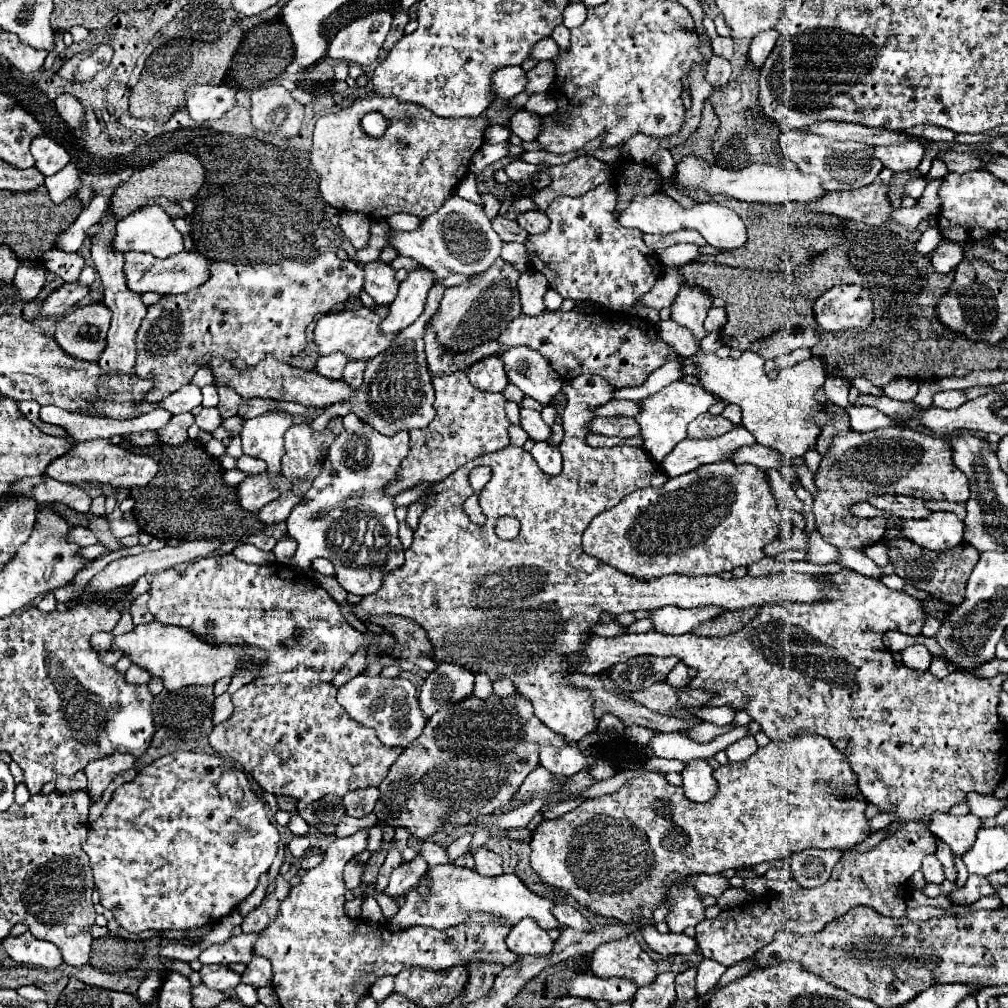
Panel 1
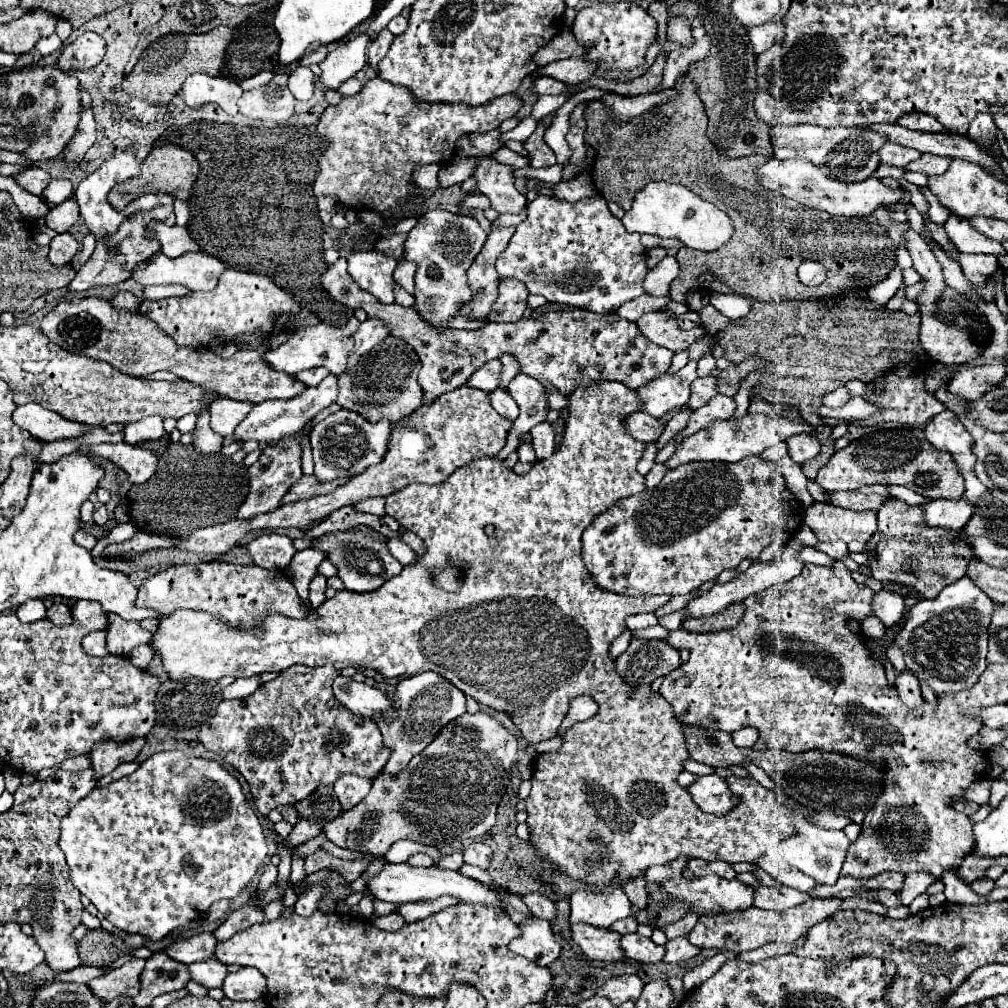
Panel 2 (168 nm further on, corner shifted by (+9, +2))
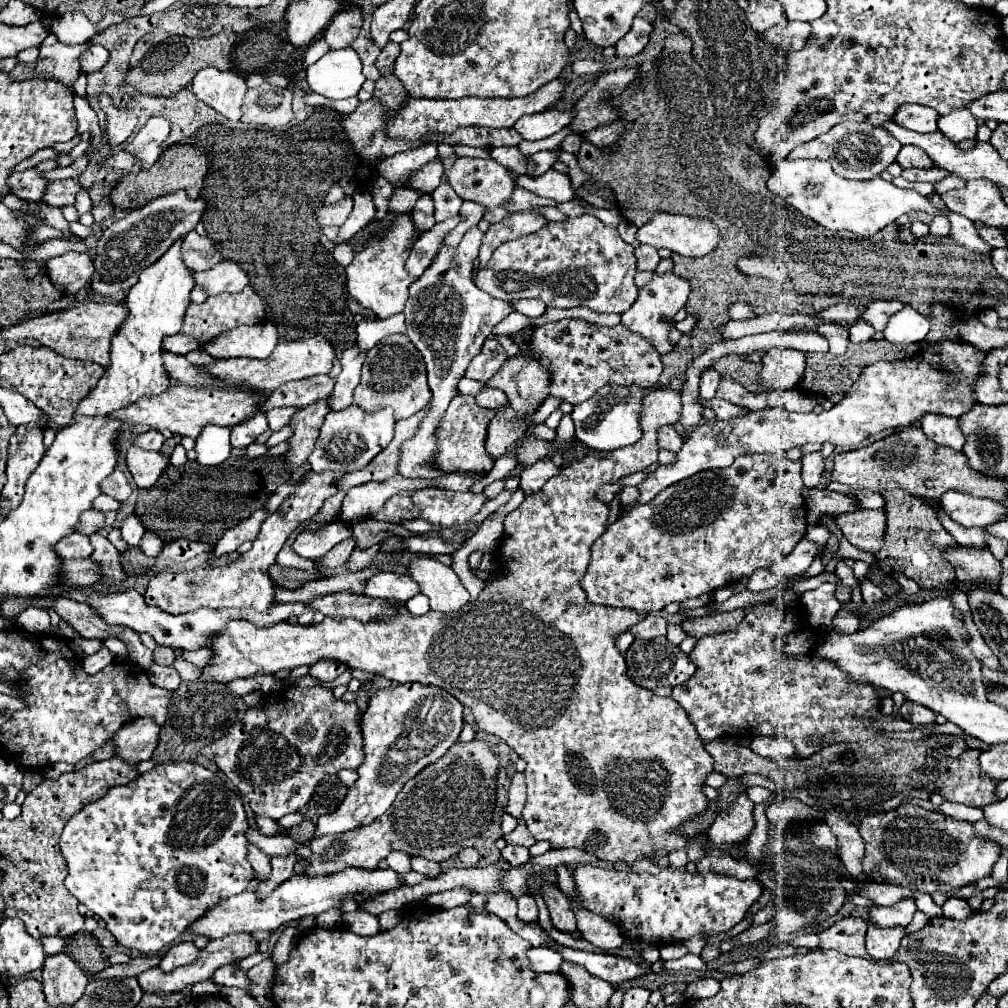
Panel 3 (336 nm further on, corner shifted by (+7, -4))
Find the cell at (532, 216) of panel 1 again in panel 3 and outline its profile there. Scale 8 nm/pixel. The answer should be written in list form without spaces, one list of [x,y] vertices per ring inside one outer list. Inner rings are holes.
[[[459,157],[445,177],[461,199],[475,201],[487,209],[501,207],[515,187],[509,171],[489,157]]]

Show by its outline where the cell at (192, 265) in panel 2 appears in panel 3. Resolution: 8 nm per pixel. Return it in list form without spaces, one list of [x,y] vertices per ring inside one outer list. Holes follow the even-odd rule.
[[[221,261],[209,271],[195,273],[197,285],[205,287],[209,295],[219,293],[237,293],[249,285],[247,273],[235,261]]]

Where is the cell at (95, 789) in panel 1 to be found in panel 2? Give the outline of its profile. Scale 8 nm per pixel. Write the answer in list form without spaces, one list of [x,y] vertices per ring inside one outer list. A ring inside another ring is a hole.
[[[143,737],[131,739],[127,743],[115,743],[115,741],[95,743],[95,747],[89,753],[91,769],[95,771],[95,777],[101,779],[101,777],[109,775],[117,765],[127,763],[127,761],[135,761],[135,757],[143,745],[145,745]]]

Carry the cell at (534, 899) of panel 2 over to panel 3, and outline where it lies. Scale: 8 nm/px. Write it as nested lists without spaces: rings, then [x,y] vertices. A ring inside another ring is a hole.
[[[525,895],[525,897],[519,897],[517,899],[517,905],[519,905],[519,919],[521,921],[537,921],[539,917],[539,911],[537,911],[537,905],[535,905],[535,899],[531,895]]]

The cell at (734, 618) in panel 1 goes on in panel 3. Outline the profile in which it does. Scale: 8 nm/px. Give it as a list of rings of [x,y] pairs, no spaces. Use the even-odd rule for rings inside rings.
[[[735,609],[729,613],[711,613],[705,617],[695,617],[695,619],[685,619],[683,621],[683,631],[691,637],[703,637],[703,635],[713,635],[721,631],[731,631],[735,629],[745,617],[745,609]]]

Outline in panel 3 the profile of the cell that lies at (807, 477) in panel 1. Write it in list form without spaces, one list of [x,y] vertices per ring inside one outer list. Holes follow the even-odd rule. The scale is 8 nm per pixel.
[[[949,491],[941,499],[943,511],[963,527],[981,527],[985,529],[991,523],[1003,521],[1005,505],[993,499],[977,499],[959,491]]]

